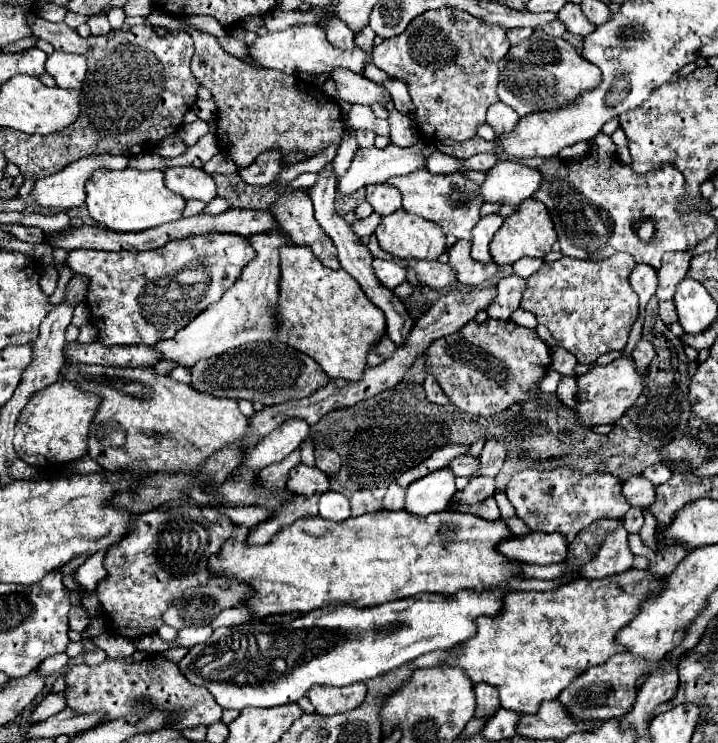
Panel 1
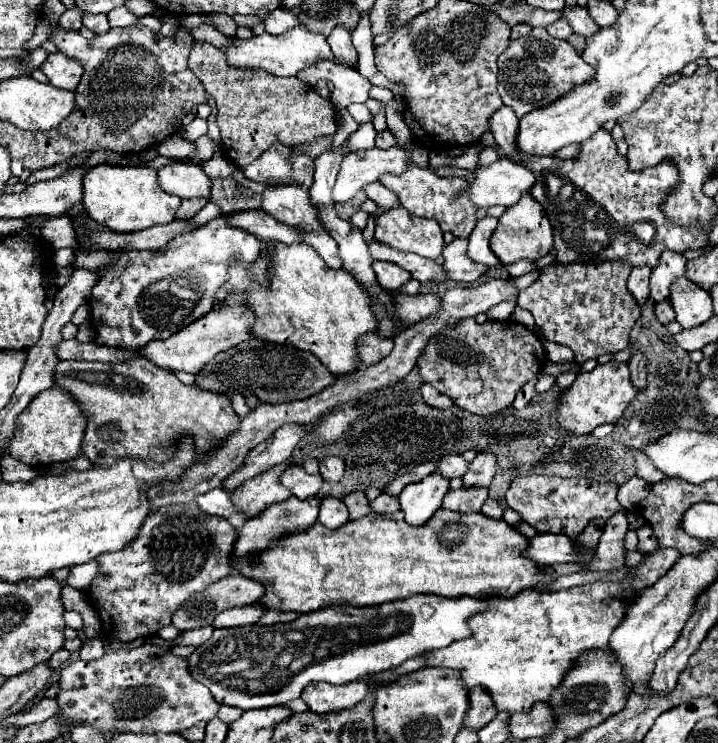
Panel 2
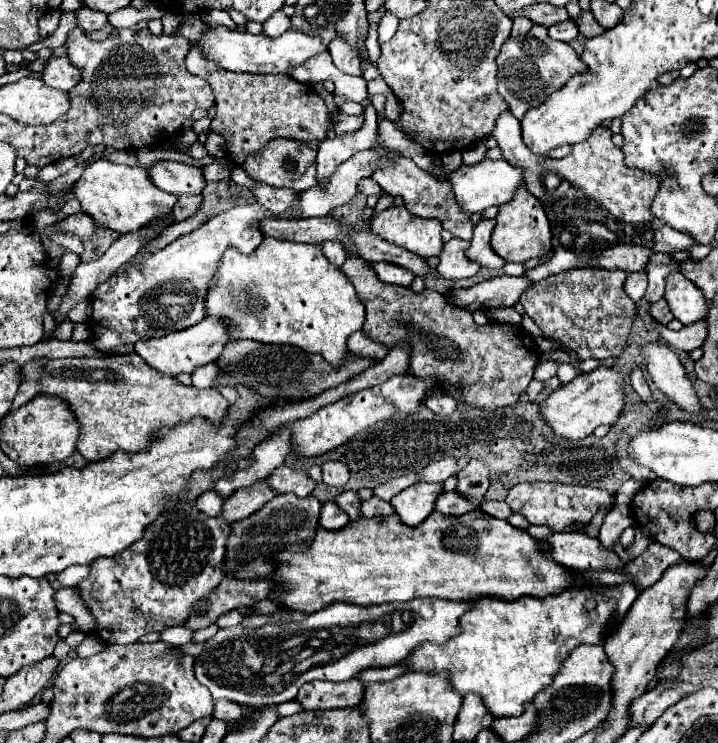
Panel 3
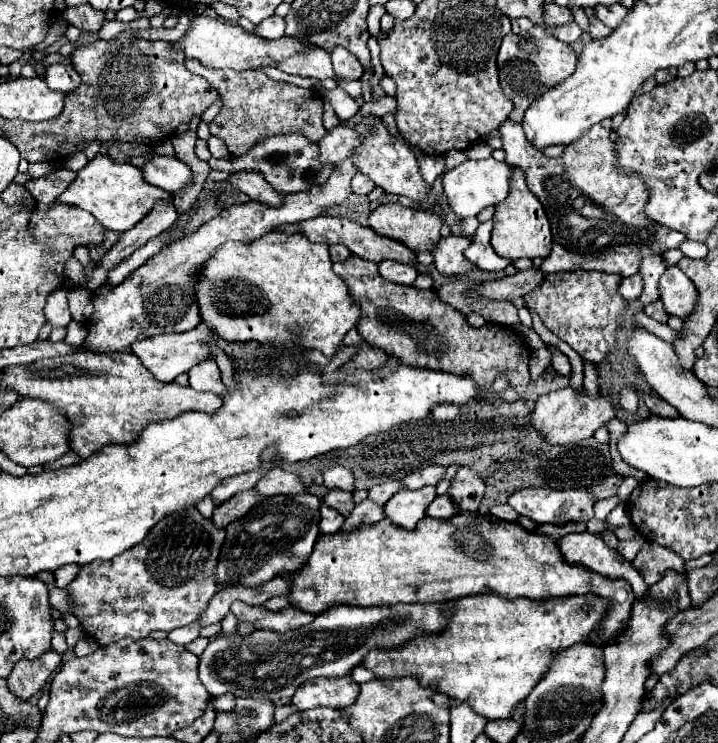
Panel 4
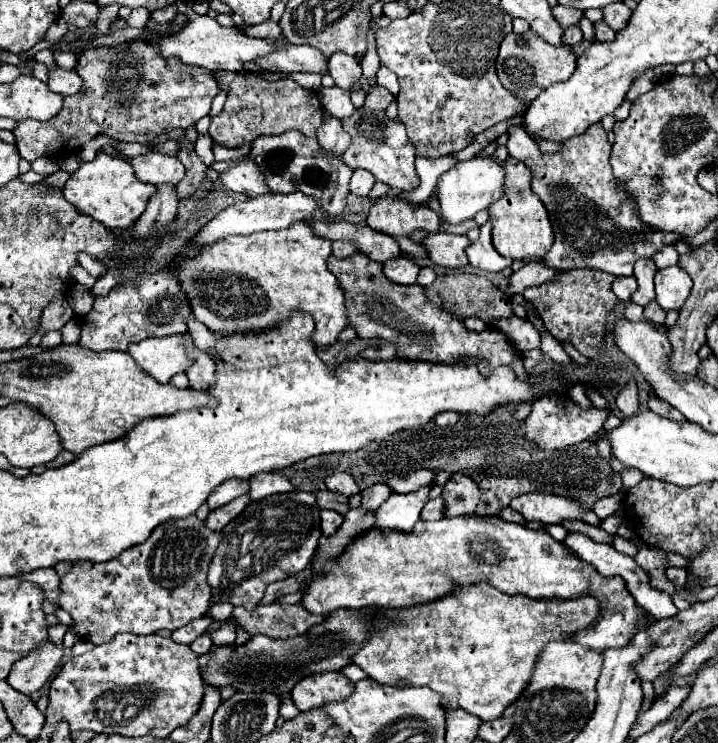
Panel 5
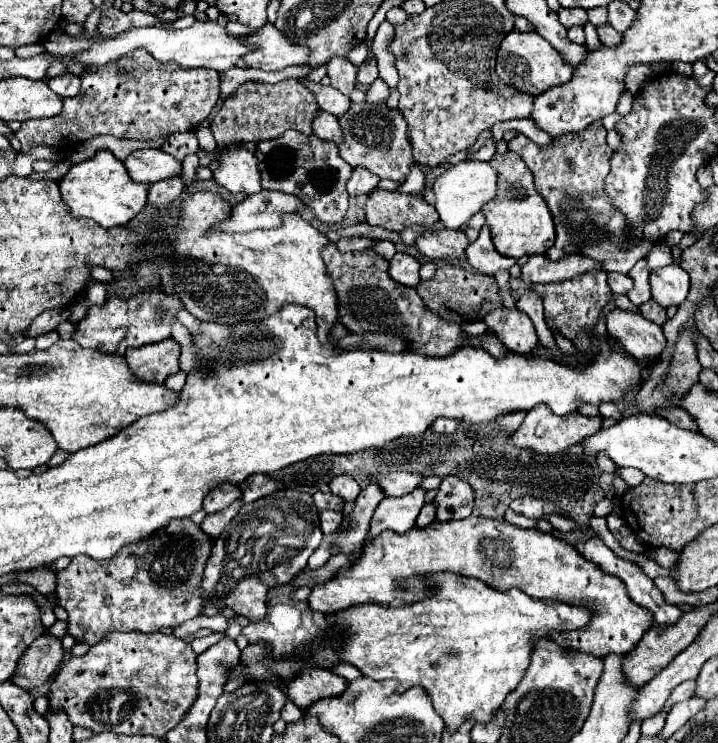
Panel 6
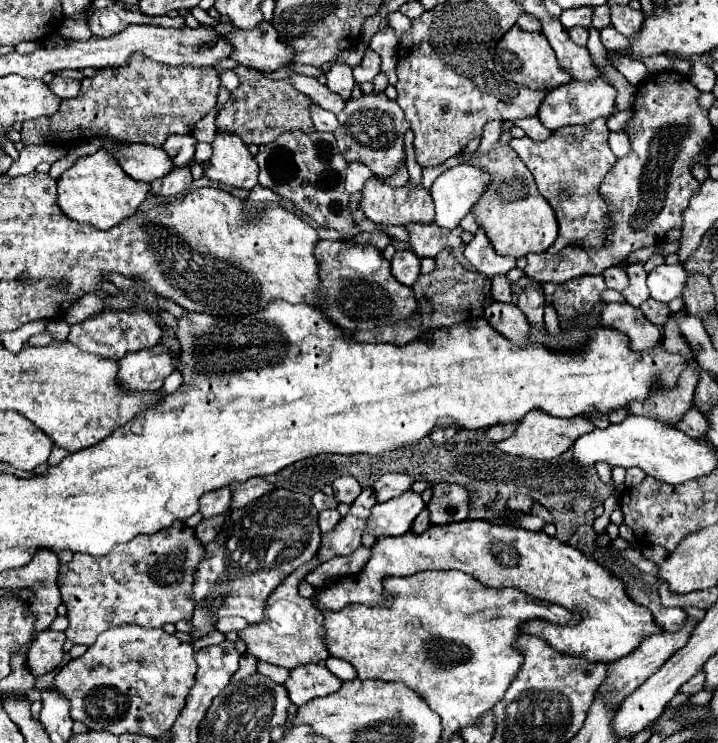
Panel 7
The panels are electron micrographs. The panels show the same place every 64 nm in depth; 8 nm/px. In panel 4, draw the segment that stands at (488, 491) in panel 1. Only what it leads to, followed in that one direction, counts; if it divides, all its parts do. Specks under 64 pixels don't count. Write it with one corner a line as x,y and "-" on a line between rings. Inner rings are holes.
436,496
432,500
432,504
428,506
428,512
426,516
432,516
432,518
448,518
448,516
454,516
456,514
456,506
452,504
450,496

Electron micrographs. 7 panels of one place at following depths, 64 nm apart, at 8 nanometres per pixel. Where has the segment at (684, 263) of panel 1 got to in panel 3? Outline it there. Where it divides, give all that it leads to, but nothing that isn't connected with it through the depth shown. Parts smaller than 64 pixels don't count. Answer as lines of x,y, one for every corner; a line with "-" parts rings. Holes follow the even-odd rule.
656,252
650,262
646,264
646,274
648,274
648,288
644,300
656,302
664,296
664,280
670,272
678,270
678,262
670,258
670,254

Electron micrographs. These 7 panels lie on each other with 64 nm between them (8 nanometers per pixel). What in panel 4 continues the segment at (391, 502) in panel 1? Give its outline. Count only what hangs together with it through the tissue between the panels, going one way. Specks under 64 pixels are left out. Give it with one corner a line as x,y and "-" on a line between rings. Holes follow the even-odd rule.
364,500
360,504
356,504
356,508
352,510
352,516
348,516
344,520
344,526
342,530
350,532
354,528
360,528
360,526
368,526
368,524
376,524
384,518
384,512
382,512
382,506
378,504
372,504
372,500

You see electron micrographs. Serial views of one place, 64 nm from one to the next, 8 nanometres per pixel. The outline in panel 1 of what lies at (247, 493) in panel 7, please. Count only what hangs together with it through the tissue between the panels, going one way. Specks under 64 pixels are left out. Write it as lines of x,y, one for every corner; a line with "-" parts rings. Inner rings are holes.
298,464
290,470
286,486
290,492
298,496
314,496
328,490
328,476
322,476
318,468
308,468
304,464

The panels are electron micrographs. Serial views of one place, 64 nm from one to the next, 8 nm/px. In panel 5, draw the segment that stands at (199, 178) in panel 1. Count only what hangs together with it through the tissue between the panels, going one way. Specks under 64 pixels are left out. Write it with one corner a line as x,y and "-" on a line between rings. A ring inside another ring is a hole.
148,152
128,160
140,182
150,184
178,184
184,178
184,166
178,158
160,152

